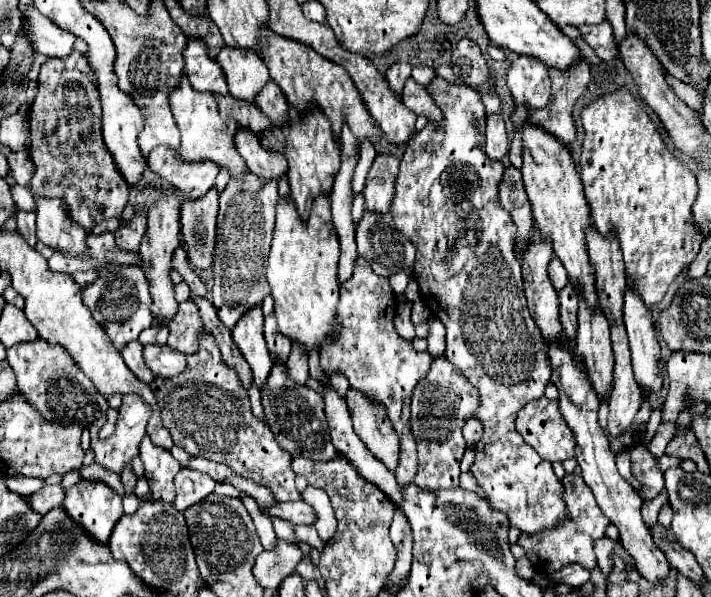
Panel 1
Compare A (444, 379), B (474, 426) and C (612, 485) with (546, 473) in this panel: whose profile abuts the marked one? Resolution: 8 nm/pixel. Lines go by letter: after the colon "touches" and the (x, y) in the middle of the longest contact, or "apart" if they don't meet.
A: touches (467, 380)
B: touches (483, 429)
C: touches (548, 362)

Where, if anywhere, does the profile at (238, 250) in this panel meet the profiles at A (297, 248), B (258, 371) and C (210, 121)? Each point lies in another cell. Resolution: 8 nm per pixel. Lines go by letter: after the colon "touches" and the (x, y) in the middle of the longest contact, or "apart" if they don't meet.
A: touches (270, 247)
B: touches (244, 312)
C: touches (237, 177)

